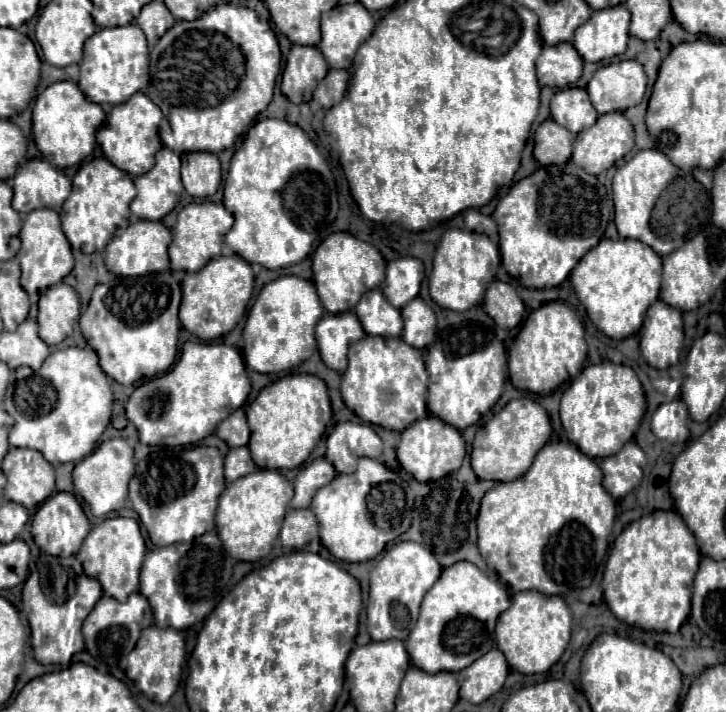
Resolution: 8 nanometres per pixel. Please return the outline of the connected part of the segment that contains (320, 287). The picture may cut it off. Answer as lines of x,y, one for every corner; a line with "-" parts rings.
347,232
329,234
313,254
313,284
327,312
351,312
363,292
379,288
385,276
385,260
381,252

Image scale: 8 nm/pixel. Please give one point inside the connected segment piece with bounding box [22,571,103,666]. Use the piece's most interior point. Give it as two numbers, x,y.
55,629

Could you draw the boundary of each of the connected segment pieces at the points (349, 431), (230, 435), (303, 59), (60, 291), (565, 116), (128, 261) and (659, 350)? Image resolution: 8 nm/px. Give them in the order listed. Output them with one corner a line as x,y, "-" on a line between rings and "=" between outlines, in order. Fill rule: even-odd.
341,422
328,430
325,458
339,474
351,474
359,458
379,458
383,442
367,424
=
239,408
235,412
231,412
231,416
227,416
215,432
221,440
225,440
231,448
237,446
247,446
249,442
249,426
245,420
245,412
=
293,46
281,78
281,92
293,104
309,102
315,86
327,76
327,60
313,46
=
55,284
47,288
39,298
39,338
49,346
61,344
73,332
79,320
79,308
79,296
71,286
=
583,88
557,90
551,100
551,118
573,134
595,124
597,116
599,114
=
137,220
125,230
117,230
105,248
105,266
117,276
145,276
151,272
163,272
169,268
167,248
171,244
171,232
161,222
=
657,300
649,310
639,332
641,354
651,368
675,366
683,344
683,318
677,308

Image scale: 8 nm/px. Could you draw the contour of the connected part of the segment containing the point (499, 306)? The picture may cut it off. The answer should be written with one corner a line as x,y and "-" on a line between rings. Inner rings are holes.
495,280
485,292
485,312
499,328
515,328
523,318
525,304
511,284

